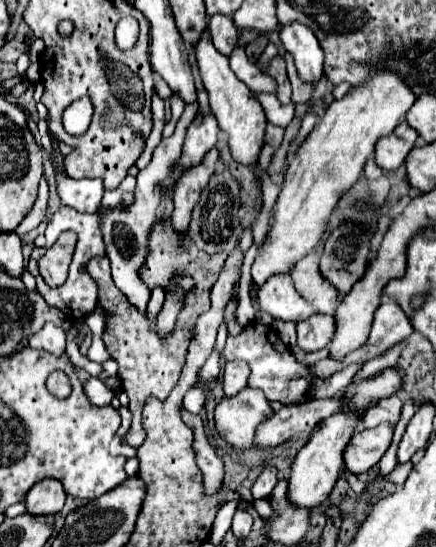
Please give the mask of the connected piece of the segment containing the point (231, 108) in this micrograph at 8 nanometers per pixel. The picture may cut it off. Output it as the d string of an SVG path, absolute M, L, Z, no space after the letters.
M205 30L201 34L201 38L195 42L193 46L195 50L195 58L199 64L199 72L201 72L201 80L203 86L209 92L209 106L211 112L215 114L219 128L225 130L229 134L229 148L231 154L237 162L241 164L251 164L255 166L257 162L257 154L263 146L263 136L265 136L265 112L263 106L259 104L257 98L253 98L253 92L241 82L237 80L237 76L233 74L233 70L229 68L229 58L225 54L221 54L209 36L209 30Z

